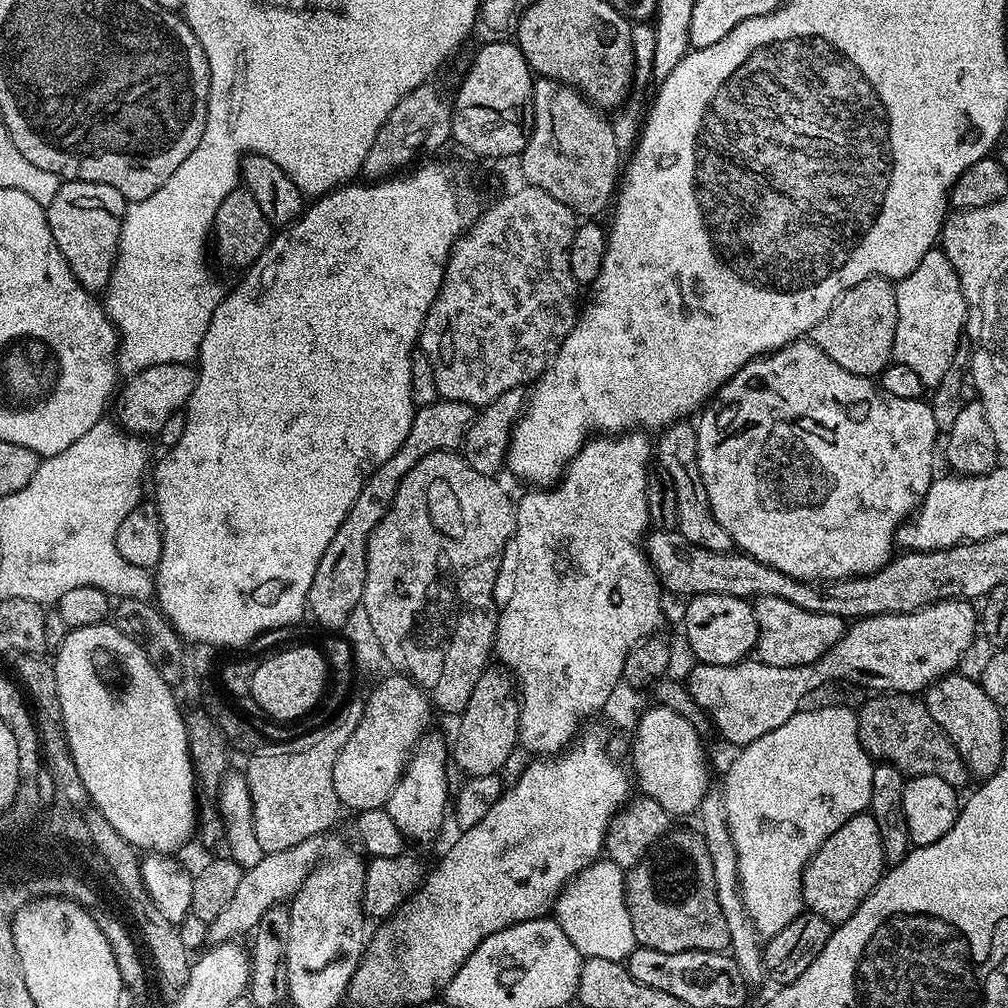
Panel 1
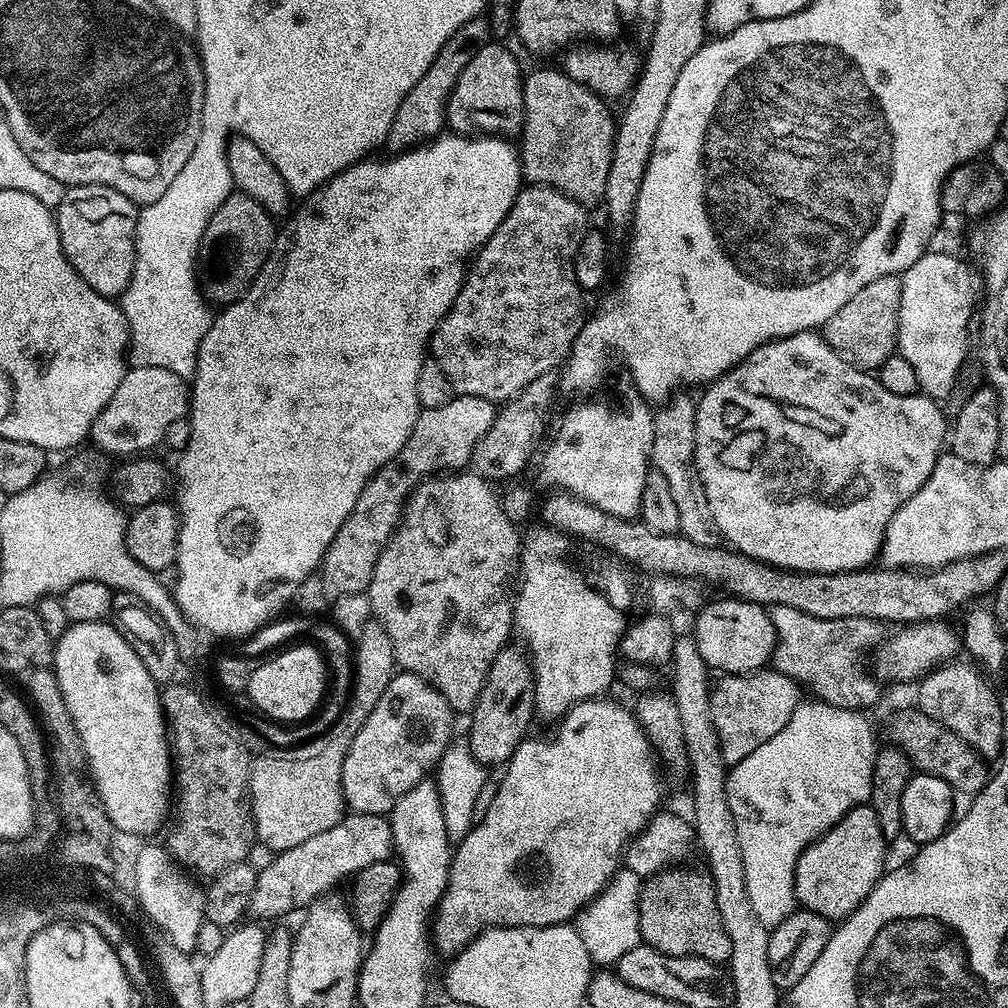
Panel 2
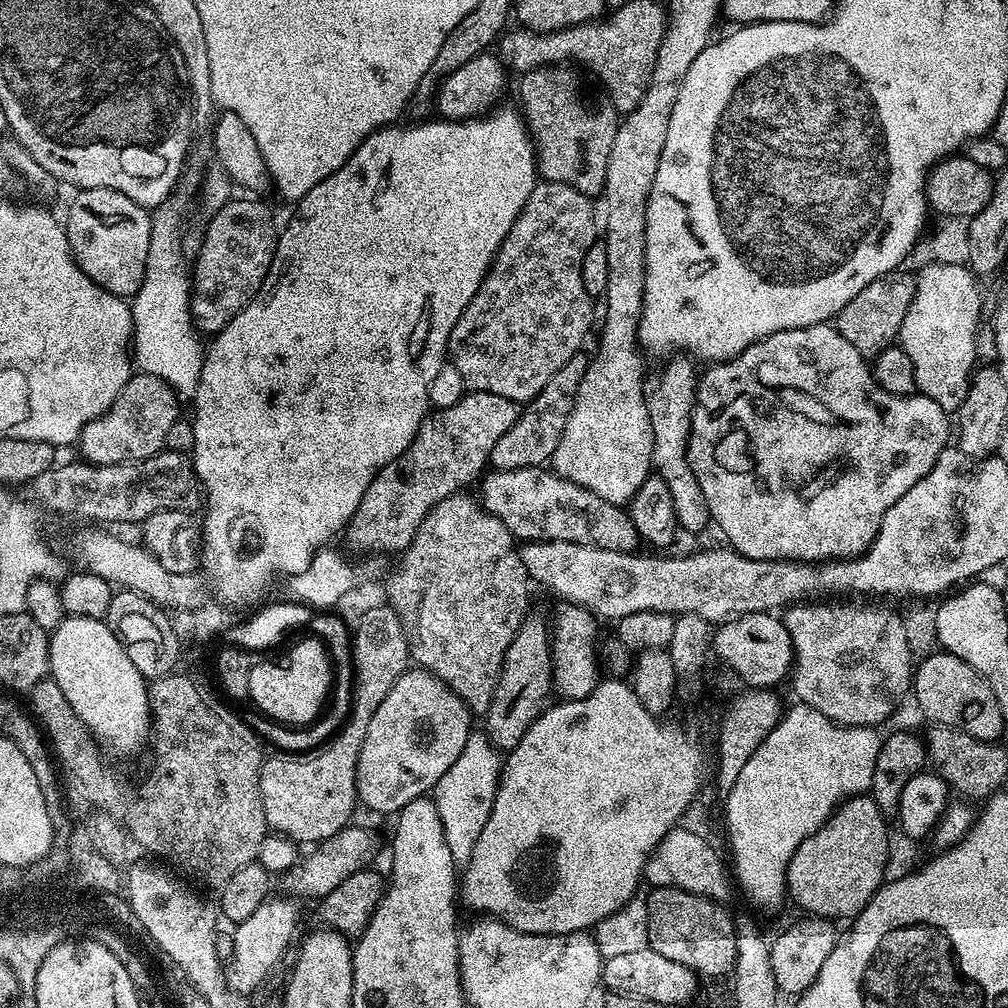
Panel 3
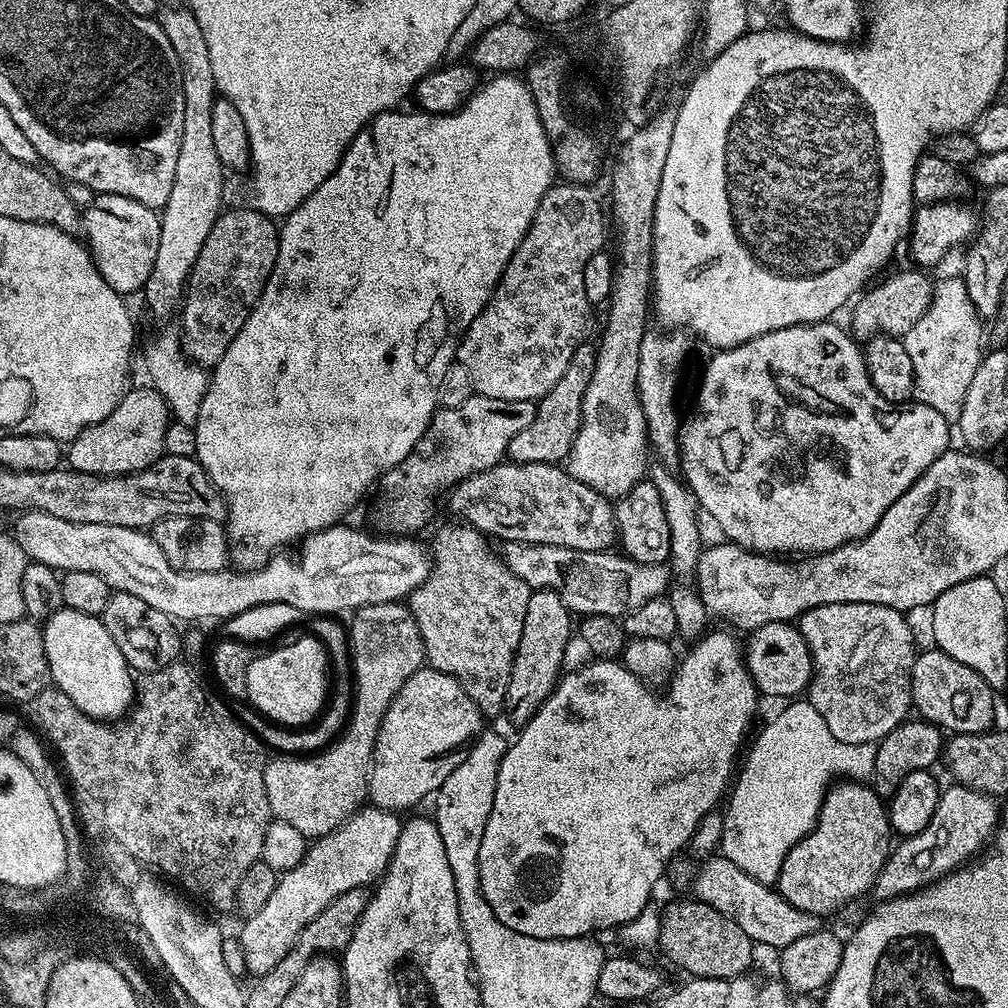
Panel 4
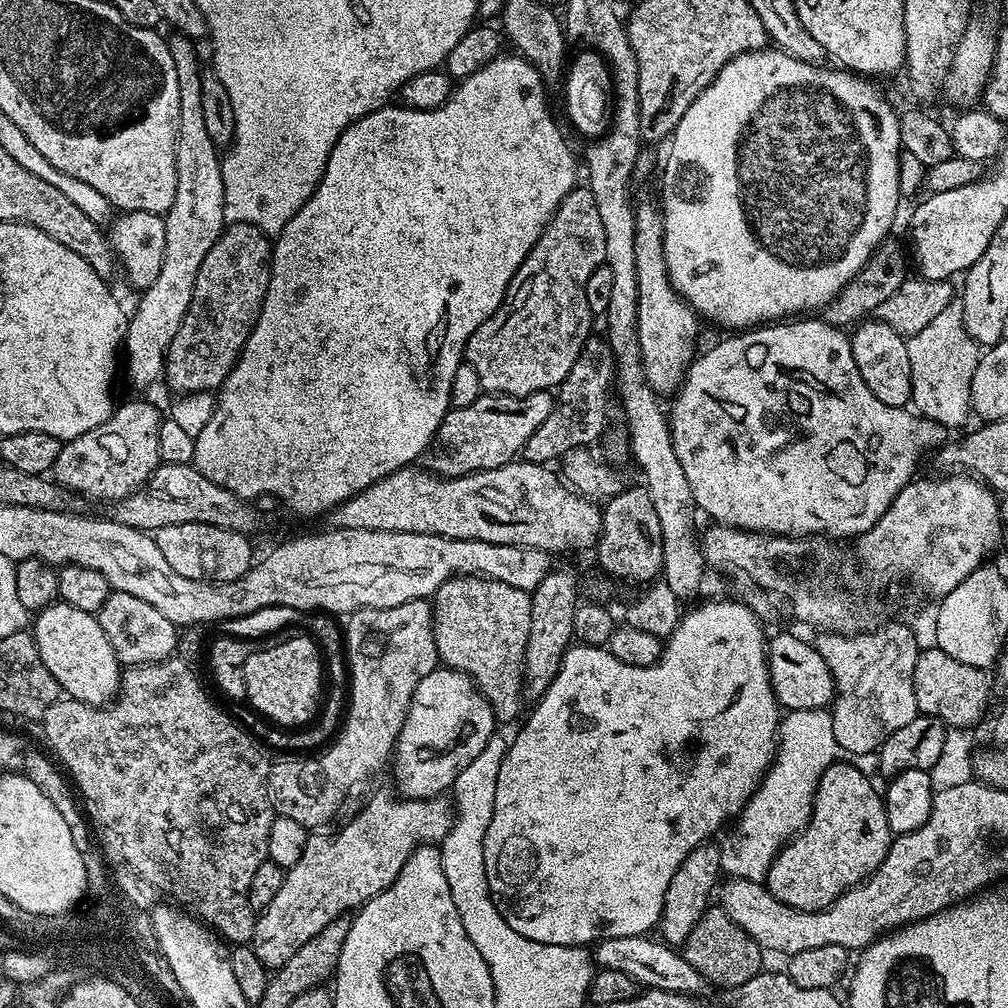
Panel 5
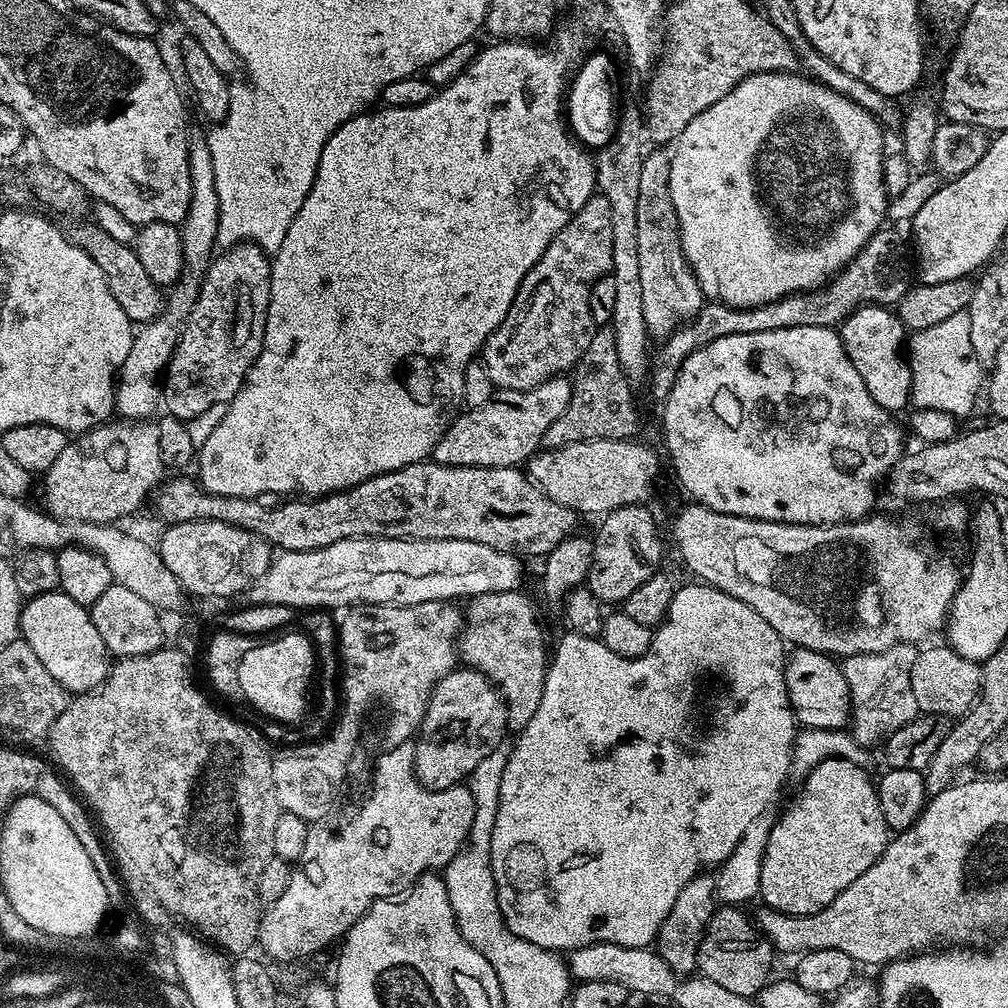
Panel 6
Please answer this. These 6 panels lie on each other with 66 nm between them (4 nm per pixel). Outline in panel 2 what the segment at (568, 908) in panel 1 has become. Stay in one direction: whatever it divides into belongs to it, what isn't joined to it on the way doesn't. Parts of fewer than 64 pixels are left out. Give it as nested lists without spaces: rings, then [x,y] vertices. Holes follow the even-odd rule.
[[[627,866],[621,867],[604,891],[581,908],[575,917],[574,927],[579,932],[582,946],[586,946],[593,965],[615,966],[622,954],[627,954],[642,943],[640,919],[636,909],[636,903],[640,900],[641,883],[641,877],[635,876]]]

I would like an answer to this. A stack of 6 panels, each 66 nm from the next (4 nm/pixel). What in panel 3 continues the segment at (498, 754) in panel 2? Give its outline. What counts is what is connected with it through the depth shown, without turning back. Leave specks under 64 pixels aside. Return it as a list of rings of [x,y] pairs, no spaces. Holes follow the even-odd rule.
[[[529,614],[520,624],[514,642],[504,655],[504,668],[494,690],[494,698],[483,717],[483,727],[493,744],[501,750],[511,750],[522,742],[526,730],[540,717],[549,703],[548,695],[553,695],[552,679],[552,634],[549,621],[542,617]]]

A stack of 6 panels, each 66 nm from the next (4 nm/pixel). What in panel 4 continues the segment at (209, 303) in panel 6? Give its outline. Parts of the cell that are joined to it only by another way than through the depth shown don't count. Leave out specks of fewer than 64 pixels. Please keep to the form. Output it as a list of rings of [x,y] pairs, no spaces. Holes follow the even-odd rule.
[[[251,206],[221,211],[188,276],[179,313],[184,327],[182,347],[193,365],[214,366],[226,354],[226,346],[242,330],[274,270],[279,245],[280,233],[273,217],[263,216]]]

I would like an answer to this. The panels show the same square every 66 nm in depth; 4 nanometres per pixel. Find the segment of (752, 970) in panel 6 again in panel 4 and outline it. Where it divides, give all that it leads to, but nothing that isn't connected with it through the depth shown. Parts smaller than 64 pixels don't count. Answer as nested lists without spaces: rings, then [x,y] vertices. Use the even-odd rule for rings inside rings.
[[[695,899],[680,900],[667,909],[663,909],[660,918],[659,951],[664,951],[682,971],[689,977],[726,978],[732,980],[735,976],[743,976],[752,964],[752,939],[730,918],[718,914],[708,904],[702,904]]]

